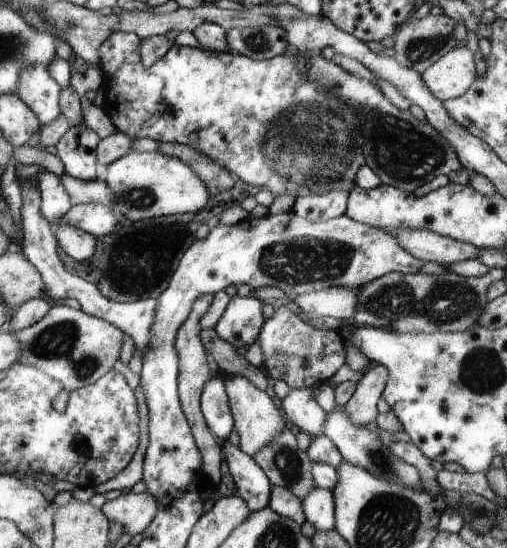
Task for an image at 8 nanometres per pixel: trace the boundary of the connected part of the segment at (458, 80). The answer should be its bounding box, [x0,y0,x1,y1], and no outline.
[422,47,476,101]

